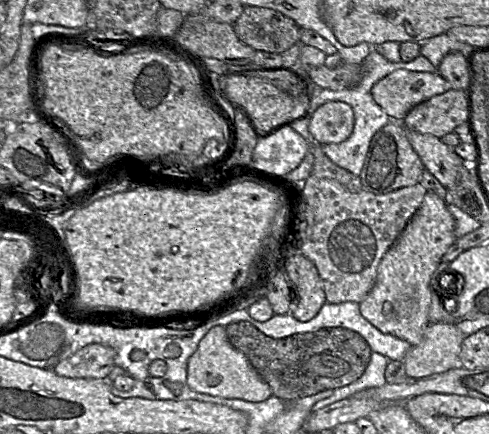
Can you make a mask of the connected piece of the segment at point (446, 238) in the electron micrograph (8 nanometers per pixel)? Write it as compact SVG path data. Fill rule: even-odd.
M427 191L424 199L404 230L383 255L376 282L360 303L360 313L384 334L418 345L429 325L431 304L430 280L442 256L457 240L455 220L447 203L435 192Z

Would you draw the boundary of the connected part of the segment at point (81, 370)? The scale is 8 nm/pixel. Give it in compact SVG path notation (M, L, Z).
M89 344L61 361L54 371L68 378L107 379L115 367L116 351L106 345Z

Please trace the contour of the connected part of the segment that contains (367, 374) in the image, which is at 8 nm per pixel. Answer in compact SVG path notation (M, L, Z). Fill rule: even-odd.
M372 351L370 362L362 376L347 386L334 389L334 393L330 396L330 403L350 397L362 390L386 384L385 369L388 362L385 356Z

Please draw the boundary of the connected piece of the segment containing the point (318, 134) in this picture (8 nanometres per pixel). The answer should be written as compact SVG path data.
M342 101L326 102L315 110L308 129L318 144L341 143L354 129L353 109Z

